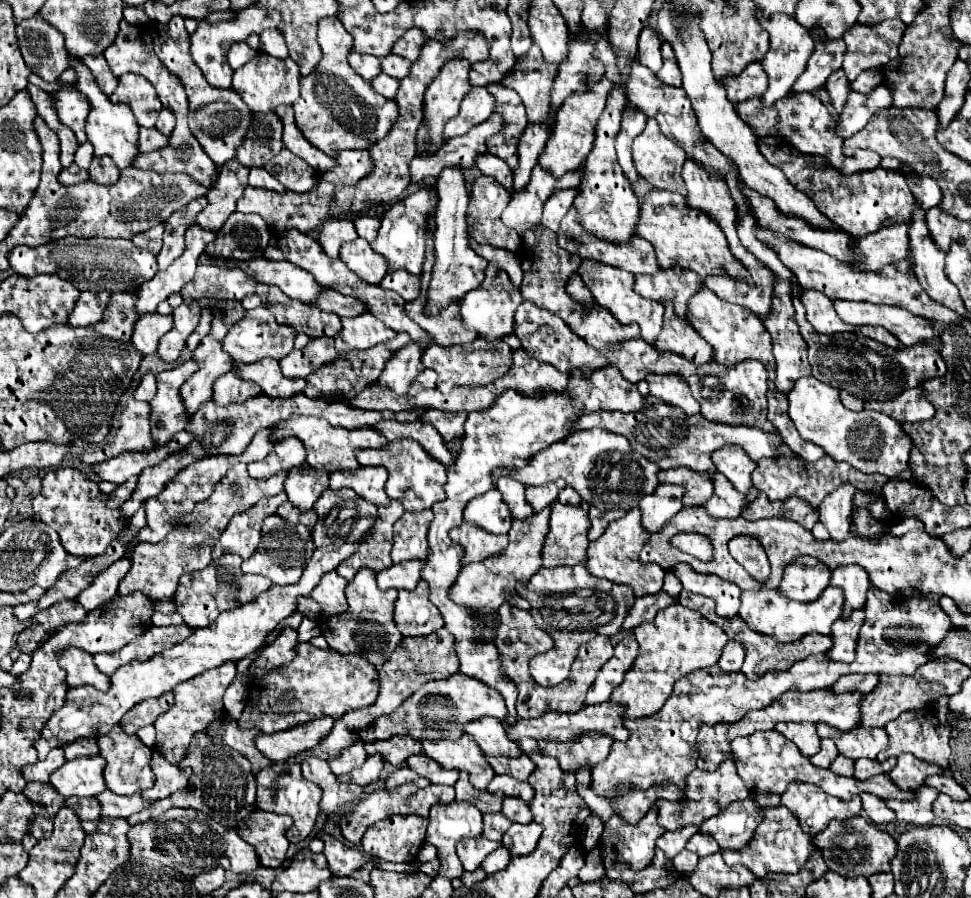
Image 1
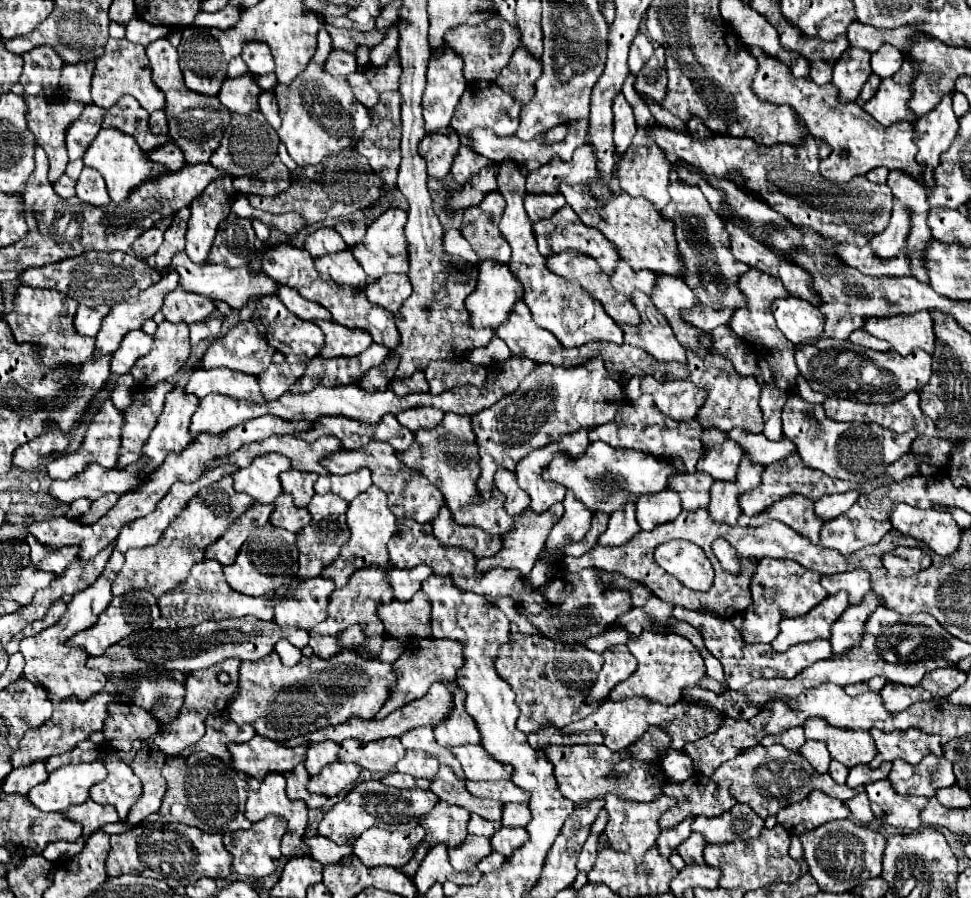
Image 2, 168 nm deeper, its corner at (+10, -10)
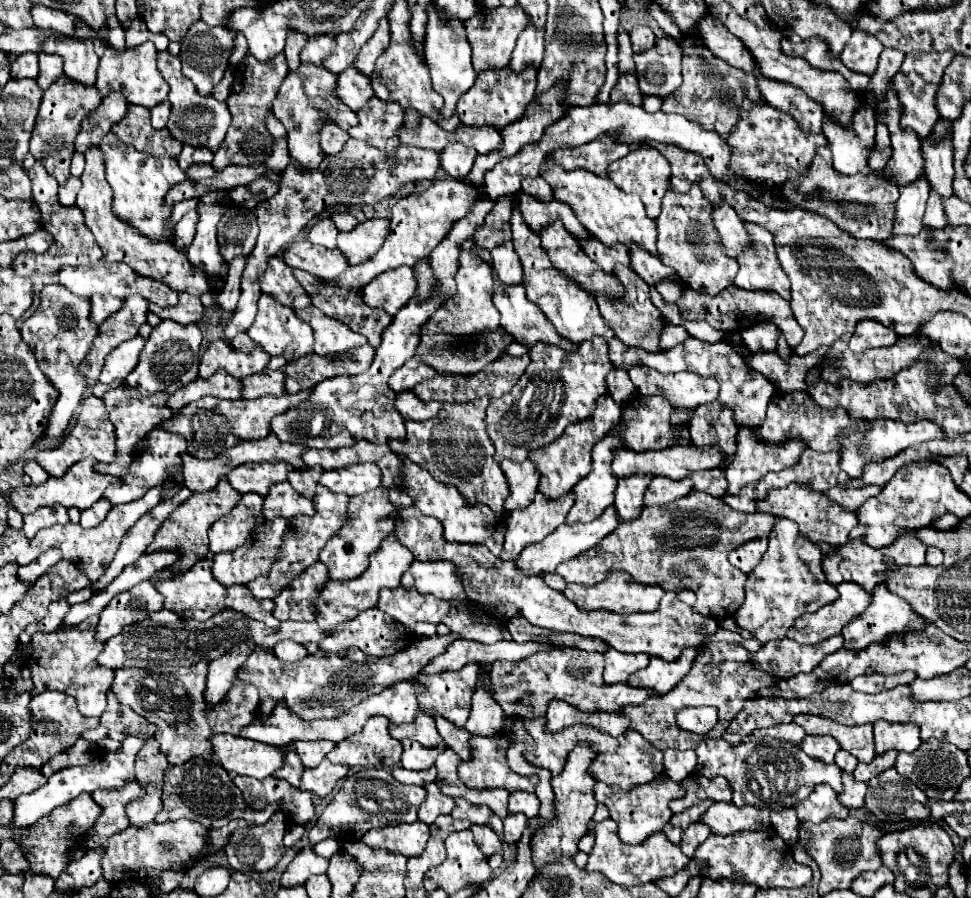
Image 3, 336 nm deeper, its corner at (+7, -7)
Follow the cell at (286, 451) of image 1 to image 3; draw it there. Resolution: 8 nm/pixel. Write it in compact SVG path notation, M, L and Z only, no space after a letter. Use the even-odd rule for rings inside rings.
M248 463L232 469L226 477L236 491L240 493L252 491L264 497L270 485L286 481L288 471L292 471L292 465L288 463Z

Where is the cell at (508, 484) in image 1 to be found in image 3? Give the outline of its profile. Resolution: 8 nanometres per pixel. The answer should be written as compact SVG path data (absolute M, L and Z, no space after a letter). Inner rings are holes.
M504 461L500 465L510 485L510 497L504 501L504 509L514 511L528 507L540 483L540 471L536 469L536 465L532 461L524 461L524 463Z

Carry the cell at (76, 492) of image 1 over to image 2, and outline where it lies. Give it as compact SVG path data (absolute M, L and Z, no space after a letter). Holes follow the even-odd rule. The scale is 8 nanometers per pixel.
M27 536L27 542L31 546L31 564L45 572L63 574L67 564L79 554L79 548L45 548L35 536Z

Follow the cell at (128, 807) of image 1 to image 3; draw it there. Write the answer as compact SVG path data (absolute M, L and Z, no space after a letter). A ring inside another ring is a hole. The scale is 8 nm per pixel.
M82 793L80 797L76 797L76 801L70 801L64 807L56 807L50 815L42 817L40 821L36 821L36 825L32 825L28 831L28 837L24 837L18 845L24 853L24 857L28 859L30 873L40 873L40 875L48 875L52 879L58 879L58 875L66 869L66 865L70 863L68 853L72 849L72 841L74 837L86 833L92 823L96 821L96 817L100 815L100 807L92 801L90 793Z

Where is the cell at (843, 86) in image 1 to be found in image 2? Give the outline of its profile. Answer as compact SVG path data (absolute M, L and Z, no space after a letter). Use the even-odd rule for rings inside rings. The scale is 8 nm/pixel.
M849 46L847 52L841 56L841 60L833 68L833 86L837 88L837 100L841 104L855 102L859 98L861 86L871 74L869 68L869 52L861 48Z

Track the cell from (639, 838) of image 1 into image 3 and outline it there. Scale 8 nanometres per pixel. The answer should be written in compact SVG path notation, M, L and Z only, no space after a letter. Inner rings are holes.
M666 773L652 779L646 785L636 785L636 787L630 787L630 789L620 789L618 785L606 785L606 783L600 783L600 781L594 785L596 801L604 803L608 807L610 817L620 827L620 839L624 843L634 843L634 845L642 843L650 833L656 833L656 831L664 829L664 825L672 817L672 811L670 811L668 803L672 799L684 797L684 793L686 793L686 789L680 783L672 781Z

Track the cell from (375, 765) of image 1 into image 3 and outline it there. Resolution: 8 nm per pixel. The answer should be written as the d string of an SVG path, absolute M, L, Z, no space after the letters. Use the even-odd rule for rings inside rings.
M324 759L320 765L312 769L304 769L300 779L300 789L326 797L332 793L336 783L346 777L346 773L348 773L346 765L332 765L328 759Z

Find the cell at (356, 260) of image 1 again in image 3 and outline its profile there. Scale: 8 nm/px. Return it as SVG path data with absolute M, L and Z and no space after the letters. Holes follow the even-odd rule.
M308 239L294 241L284 251L284 261L292 269L312 273L318 279L338 277L348 267L344 255L338 249L324 249L322 245L312 245Z

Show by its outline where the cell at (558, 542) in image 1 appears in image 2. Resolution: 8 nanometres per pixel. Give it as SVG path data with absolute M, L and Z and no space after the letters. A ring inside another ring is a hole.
M567 494L563 500L565 506L565 514L561 516L561 520L553 526L551 534L547 540L557 540L557 542L577 542L585 536L585 532L589 530L591 524L591 512L575 500L573 494Z

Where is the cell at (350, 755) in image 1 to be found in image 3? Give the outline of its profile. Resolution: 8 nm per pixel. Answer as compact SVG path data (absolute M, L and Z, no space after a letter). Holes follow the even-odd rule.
M294 741L294 747L296 747L296 753L298 757L302 759L302 765L304 767L312 767L312 765L318 765L328 751L334 749L334 743L332 741Z

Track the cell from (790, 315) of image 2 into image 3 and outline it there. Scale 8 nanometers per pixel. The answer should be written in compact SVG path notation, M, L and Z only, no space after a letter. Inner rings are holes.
M730 285L728 289L724 289L724 293L712 297L712 295L702 295L696 293L692 289L686 289L682 293L682 297L676 301L682 319L690 319L690 321L708 321L714 329L724 331L724 333L736 333L736 321L738 321L738 329L748 329L750 323L760 323L760 321L772 321L778 325L778 329L784 333L788 345L794 349L798 345L798 341L804 337L804 329L798 325L798 321L792 317L792 309L790 303L784 301L778 293L772 291L746 291L740 289L736 285Z

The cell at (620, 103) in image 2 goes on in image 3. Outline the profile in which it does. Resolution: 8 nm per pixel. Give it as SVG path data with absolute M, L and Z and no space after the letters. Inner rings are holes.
M628 71L624 75L620 75L616 87L612 89L612 97L610 101L612 103L618 103L618 101L628 101L632 105L642 105L642 93L638 89L638 77L634 71Z

